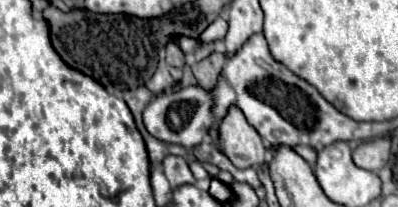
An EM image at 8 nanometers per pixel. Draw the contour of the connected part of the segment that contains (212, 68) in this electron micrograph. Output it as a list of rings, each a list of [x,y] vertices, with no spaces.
[[[213,53],[213,55],[209,55],[207,59],[197,61],[197,63],[191,65],[191,71],[193,71],[197,83],[199,83],[205,91],[213,91],[213,89],[217,87],[217,79],[219,79],[219,75],[221,75],[221,69],[223,69],[225,61],[227,61],[225,55]]]

